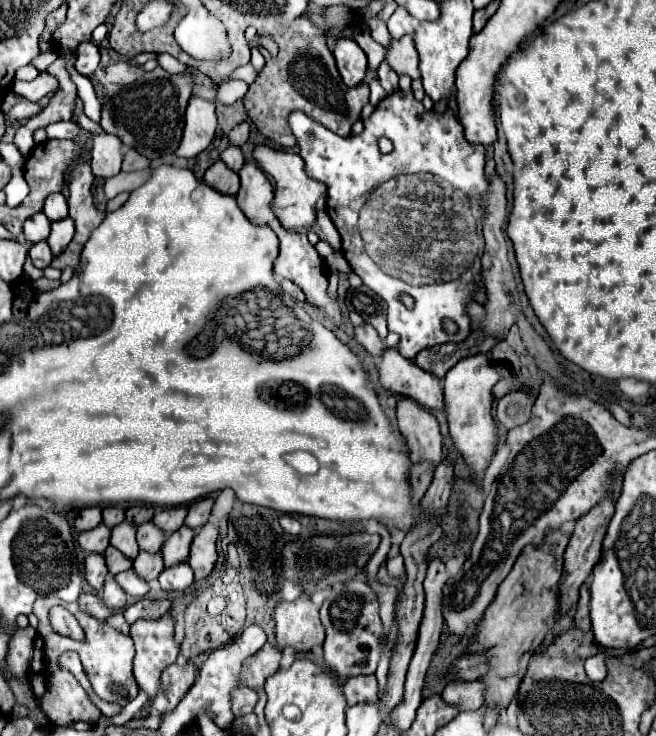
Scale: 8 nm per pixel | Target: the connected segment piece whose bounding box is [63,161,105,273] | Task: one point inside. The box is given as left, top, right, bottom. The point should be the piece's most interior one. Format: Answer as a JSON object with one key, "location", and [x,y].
{"location":[80,178]}

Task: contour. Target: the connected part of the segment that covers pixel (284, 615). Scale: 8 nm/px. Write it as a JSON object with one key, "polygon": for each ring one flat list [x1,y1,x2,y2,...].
{"polygon":[[299,597,291,603,283,601,275,609,277,621,277,647,293,647,297,651,309,651,321,645,325,629,319,619,319,607,309,597]]}

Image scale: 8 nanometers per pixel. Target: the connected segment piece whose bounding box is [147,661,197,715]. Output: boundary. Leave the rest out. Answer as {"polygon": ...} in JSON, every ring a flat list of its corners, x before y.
{"polygon":[[185,661,181,665,173,663,165,667,161,675,161,691,157,693,157,699,153,699,153,703,148,705,147,709,150,713,159,715,171,711,183,699,185,691,189,691,195,677,197,677,197,665,193,661]]}

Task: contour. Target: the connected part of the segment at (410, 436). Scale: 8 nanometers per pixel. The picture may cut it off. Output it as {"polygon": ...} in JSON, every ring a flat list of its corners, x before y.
{"polygon":[[407,397,399,399,397,425,399,425,399,431,407,439,413,463,427,459,437,465,443,459,439,423,417,401,407,399]]}

